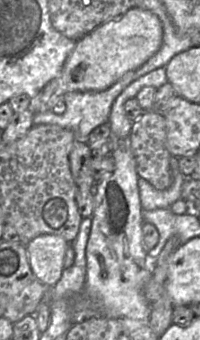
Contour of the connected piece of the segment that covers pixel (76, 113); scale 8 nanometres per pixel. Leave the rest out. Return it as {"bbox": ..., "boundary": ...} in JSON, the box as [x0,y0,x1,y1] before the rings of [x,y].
{"bbox":[33,64,157,142],"boundary":[[[156,64],[146,65],[143,68],[135,72],[135,70],[128,71],[125,73],[116,83],[111,87],[103,91],[70,91],[62,95],[66,110],[63,114],[57,115],[51,110],[43,113],[37,113],[33,116],[33,124],[52,124],[58,125],[63,128],[73,131],[75,135],[75,141],[87,142],[90,132],[97,126],[108,122],[110,111],[114,100],[117,96],[134,80],[141,76],[157,69]]]}

